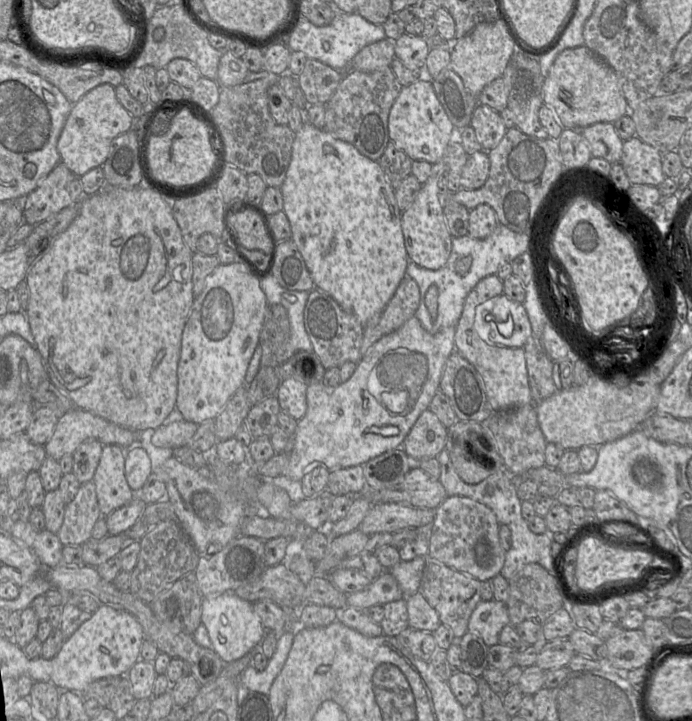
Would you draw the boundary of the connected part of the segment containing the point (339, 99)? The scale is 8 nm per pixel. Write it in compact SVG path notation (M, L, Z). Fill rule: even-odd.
M390 66L374 72L347 71L325 105L324 130L334 138L352 144L366 157L379 160L390 140L389 113L402 88Z

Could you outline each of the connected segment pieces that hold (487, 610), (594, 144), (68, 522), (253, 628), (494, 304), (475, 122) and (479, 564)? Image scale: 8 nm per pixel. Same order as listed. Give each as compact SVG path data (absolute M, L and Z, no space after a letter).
M481 600L470 616L468 631L492 647L499 643L499 634L508 624L509 615L505 603Z
M596 123L580 131L592 157L603 158L610 164L620 162L624 141L616 133L613 123Z
M93 481L81 484L75 498L66 505L64 519L57 536L63 545L83 545L92 538L95 523L101 515Z
M233 592L204 597L201 621L208 631L212 649L226 664L250 653L262 642L267 632L254 611L253 603L238 597Z
M502 294L476 307L474 329L485 342L523 348L532 328L523 303Z
M478 104L474 109L470 126L474 129L482 150L486 151L496 147L507 131L500 113L483 104Z
M447 496L435 509L429 539L428 559L434 560L480 582L491 581L500 574L505 551L499 540L499 522L486 505L467 497Z

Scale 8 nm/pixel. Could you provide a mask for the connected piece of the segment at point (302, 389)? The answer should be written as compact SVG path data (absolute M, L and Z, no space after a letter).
M288 378L280 382L275 396L281 410L295 420L300 420L307 412L307 385L294 378Z

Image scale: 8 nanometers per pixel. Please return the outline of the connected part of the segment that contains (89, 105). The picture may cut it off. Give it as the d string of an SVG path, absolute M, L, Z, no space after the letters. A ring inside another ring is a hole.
M100 84L73 104L57 142L63 163L79 178L89 170L102 166L108 157L113 139L133 129L133 116L122 106L111 84Z

